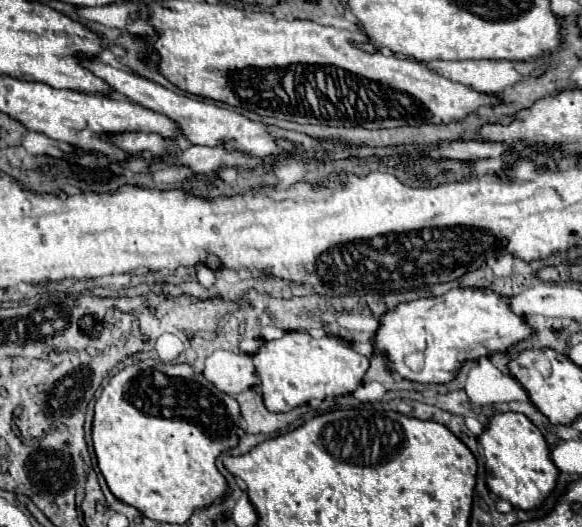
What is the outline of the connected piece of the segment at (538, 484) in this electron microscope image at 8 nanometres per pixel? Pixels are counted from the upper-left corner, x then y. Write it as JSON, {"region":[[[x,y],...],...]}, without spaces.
{"region":[[[501,412],[495,414],[479,436],[479,444],[483,448],[485,466],[489,468],[489,478],[485,480],[489,490],[501,498],[511,502],[515,508],[531,510],[541,506],[541,502],[555,488],[557,468],[549,460],[549,446],[539,432],[539,428],[519,412]]]}

